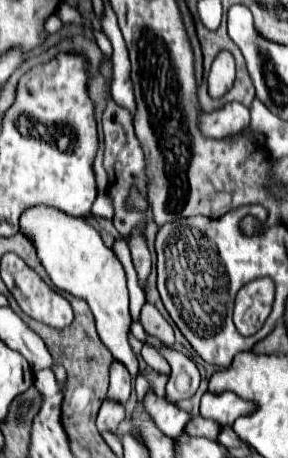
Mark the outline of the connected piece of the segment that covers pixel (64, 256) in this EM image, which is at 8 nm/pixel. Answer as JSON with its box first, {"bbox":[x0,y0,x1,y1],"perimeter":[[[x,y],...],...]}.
{"bbox":[19,204,137,378],"perimeter":[[[35,204],[25,208],[25,212],[19,216],[19,232],[23,236],[29,236],[31,244],[35,246],[37,258],[41,260],[51,282],[59,290],[67,290],[69,294],[83,298],[89,304],[103,344],[109,348],[115,360],[127,366],[131,378],[135,378],[137,356],[133,354],[127,340],[131,326],[127,278],[113,250],[103,244],[101,234],[85,218],[69,216],[47,204]]]}

